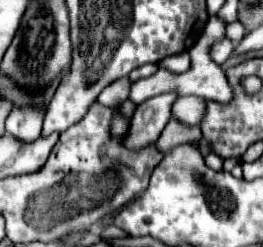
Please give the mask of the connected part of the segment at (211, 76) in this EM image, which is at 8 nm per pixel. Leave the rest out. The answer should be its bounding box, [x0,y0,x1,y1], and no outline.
[130,17,234,105]

